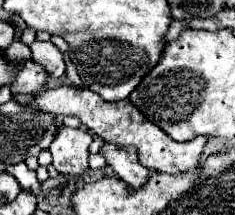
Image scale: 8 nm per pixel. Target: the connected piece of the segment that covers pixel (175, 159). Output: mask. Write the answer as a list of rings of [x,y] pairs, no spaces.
[[[60,86],[54,90],[42,90],[40,94],[36,94],[36,98],[34,98],[34,102],[30,102],[30,106],[40,108],[44,112],[52,112],[56,116],[66,116],[66,114],[76,116],[76,118],[80,118],[80,122],[86,128],[90,128],[94,134],[98,134],[104,142],[110,142],[118,148],[134,146],[138,150],[140,162],[146,168],[156,170],[156,172],[166,172],[166,174],[194,170],[198,166],[202,148],[208,140],[208,138],[194,138],[190,142],[178,144],[176,140],[168,138],[168,134],[164,134],[160,128],[156,128],[152,122],[148,122],[144,118],[144,114],[140,114],[140,110],[136,110],[136,106],[132,106],[132,102],[128,102],[128,100],[106,102],[88,88]]]

